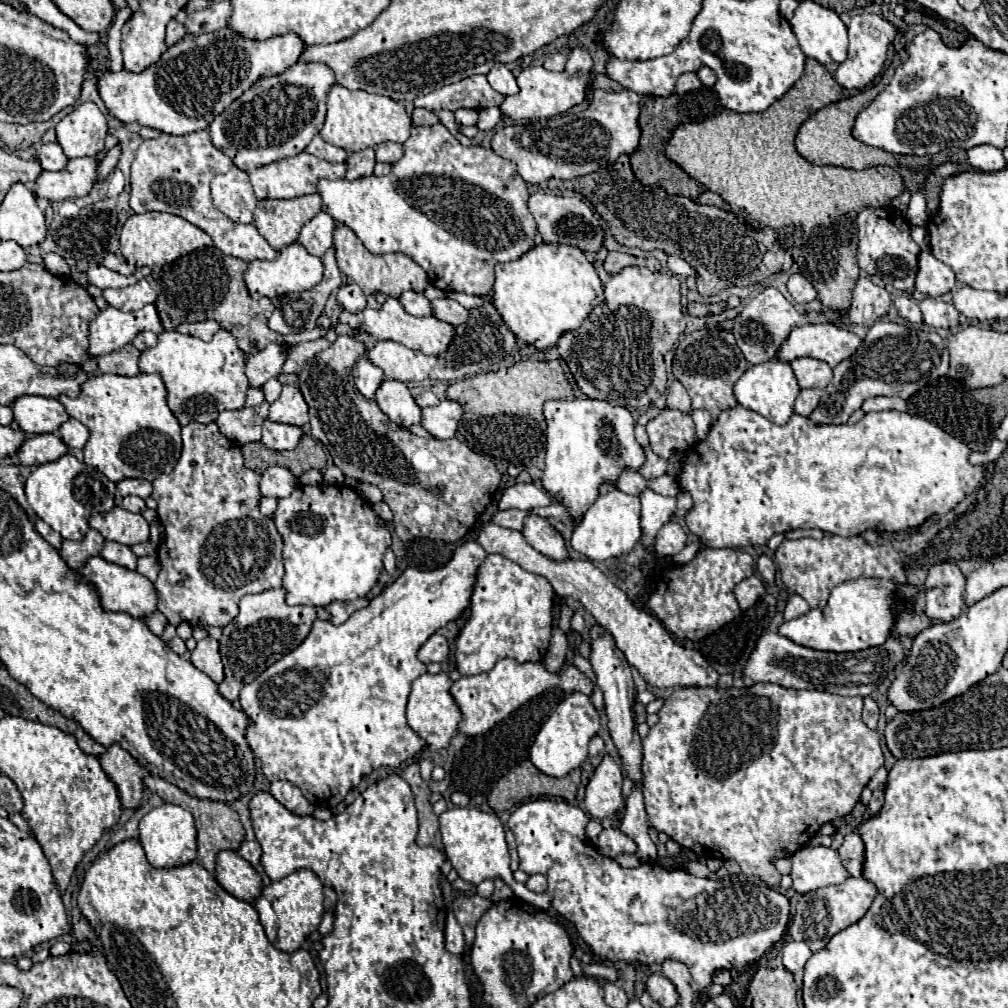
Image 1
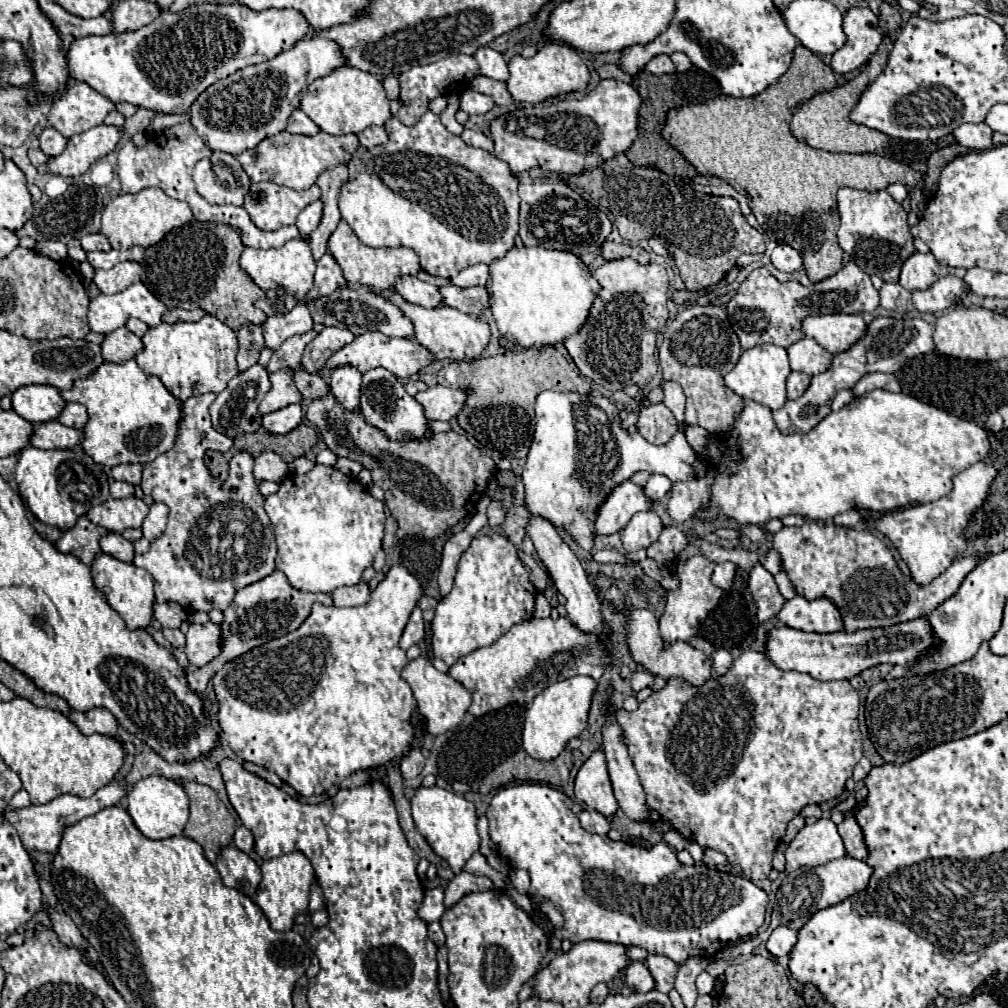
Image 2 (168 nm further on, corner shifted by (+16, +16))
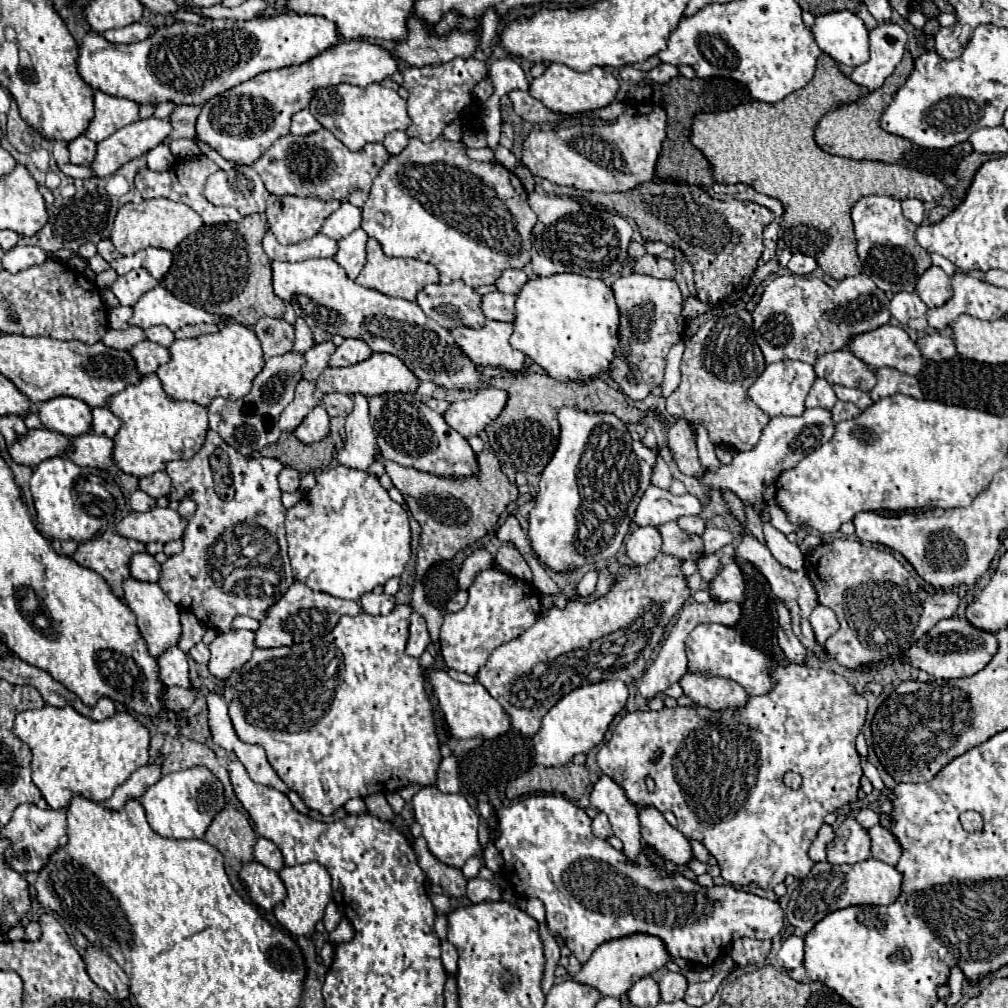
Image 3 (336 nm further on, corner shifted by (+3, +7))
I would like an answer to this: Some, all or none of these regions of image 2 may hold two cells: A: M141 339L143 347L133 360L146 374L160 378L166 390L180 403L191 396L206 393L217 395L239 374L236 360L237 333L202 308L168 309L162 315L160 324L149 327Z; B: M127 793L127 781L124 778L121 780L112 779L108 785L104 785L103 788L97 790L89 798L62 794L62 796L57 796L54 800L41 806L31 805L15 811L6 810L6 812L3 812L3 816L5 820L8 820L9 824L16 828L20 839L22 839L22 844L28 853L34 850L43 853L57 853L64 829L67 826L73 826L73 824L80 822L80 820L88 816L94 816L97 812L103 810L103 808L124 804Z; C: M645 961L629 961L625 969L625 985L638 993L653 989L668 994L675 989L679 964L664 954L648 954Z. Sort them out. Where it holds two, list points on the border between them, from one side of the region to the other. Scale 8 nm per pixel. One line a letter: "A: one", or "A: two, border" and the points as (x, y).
A: two, border (206, 312), (196, 321), (175, 321), (173, 323), (162, 321)
B: one
C: two, border (645, 961), (644, 964), (654, 980), (655, 988)

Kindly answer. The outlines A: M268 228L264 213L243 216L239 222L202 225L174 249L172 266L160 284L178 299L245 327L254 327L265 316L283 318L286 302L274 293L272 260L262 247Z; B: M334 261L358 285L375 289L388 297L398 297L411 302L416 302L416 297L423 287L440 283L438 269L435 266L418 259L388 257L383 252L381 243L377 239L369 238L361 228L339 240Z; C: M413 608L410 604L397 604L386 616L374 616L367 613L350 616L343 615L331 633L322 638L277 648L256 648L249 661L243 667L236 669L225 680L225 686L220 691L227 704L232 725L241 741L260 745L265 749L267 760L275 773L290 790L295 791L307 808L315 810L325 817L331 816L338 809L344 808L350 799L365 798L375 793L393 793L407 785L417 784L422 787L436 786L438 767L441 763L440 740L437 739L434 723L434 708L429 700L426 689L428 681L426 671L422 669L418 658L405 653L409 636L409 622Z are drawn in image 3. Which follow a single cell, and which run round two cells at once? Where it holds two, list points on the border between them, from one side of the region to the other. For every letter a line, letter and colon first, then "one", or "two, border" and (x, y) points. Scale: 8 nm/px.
A: one
B: two, border (369, 238), (365, 246), (366, 260), (355, 279)
C: one

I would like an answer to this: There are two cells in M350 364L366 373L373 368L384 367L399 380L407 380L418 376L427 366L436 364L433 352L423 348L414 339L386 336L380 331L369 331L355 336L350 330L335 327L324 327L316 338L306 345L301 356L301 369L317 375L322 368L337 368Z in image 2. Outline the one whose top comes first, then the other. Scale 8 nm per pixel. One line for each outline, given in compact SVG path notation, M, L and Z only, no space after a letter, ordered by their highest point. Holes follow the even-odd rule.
M324 327L316 338L306 345L301 356L301 369L317 375L326 366L330 357L346 344L350 344L354 337L355 335L350 330Z
M369 331L355 336L350 344L346 344L346 346L337 350L326 362L324 368L337 368L343 364L350 364L358 368L360 373L369 372L373 368L384 367L394 376L397 376L399 380L407 380L418 376L418 373L427 366L436 364L436 361L433 352L423 348L414 339L390 337L380 331Z

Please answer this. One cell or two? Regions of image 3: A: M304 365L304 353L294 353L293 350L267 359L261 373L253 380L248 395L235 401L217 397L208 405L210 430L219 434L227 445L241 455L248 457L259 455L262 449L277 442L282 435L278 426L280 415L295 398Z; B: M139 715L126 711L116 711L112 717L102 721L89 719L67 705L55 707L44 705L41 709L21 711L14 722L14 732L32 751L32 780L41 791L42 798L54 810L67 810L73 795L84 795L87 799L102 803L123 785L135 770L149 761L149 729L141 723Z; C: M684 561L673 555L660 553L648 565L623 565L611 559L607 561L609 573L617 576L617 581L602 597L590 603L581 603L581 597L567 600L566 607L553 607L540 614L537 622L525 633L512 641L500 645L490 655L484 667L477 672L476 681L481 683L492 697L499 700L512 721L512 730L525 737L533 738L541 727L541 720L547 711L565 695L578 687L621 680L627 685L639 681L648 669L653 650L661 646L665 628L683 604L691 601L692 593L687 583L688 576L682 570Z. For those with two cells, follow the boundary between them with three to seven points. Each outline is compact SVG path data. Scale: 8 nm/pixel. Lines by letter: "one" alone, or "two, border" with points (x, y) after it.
A: one
B: one
C: one

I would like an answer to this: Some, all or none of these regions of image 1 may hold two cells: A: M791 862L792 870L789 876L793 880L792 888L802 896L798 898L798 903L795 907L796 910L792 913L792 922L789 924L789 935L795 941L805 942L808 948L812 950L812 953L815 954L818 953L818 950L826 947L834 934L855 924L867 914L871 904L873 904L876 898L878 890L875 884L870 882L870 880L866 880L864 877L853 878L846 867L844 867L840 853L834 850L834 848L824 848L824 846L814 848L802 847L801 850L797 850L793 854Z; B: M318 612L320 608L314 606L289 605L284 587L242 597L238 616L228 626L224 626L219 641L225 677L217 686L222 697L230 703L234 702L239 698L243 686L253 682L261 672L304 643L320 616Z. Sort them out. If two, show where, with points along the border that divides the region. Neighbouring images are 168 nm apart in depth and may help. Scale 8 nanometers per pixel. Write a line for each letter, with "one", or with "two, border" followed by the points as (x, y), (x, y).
A: two, border (850, 874), (837, 884), (824, 885), (800, 894)
B: one

